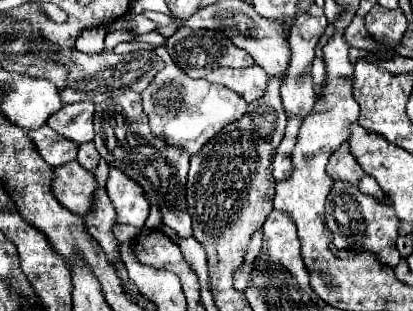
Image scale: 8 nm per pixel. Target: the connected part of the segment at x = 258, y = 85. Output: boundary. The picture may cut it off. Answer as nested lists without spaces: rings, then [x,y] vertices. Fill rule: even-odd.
[[[258,66],[242,68],[242,70],[218,68],[218,70],[210,72],[206,76],[206,80],[216,82],[216,84],[222,84],[222,86],[234,90],[246,102],[254,102],[254,100],[262,98],[266,94],[266,86],[268,86],[268,76]]]

